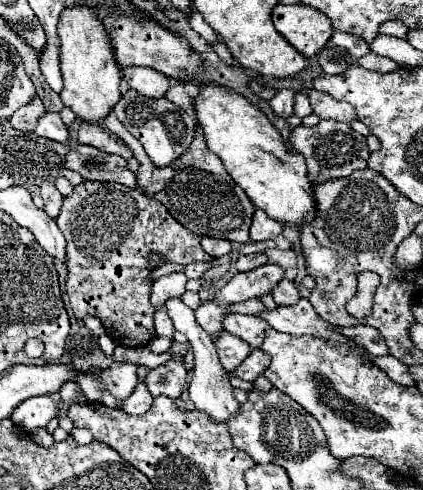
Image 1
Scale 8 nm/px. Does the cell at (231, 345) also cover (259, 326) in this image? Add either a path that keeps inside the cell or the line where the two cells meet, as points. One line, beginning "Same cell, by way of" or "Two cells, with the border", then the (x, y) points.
Two cells, with the border (223, 331), (230, 332), (231, 334), (238, 336), (239, 338), (241, 338), (241, 340), (244, 340), (252, 349)

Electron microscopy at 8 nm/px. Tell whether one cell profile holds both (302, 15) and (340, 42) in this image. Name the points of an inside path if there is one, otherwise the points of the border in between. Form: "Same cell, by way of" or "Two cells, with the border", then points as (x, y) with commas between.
Two cells, with the border (314, 59), (316, 55), (320, 52), (320, 49), (323, 48), (323, 46), (331, 39), (331, 36), (333, 35), (334, 31)

